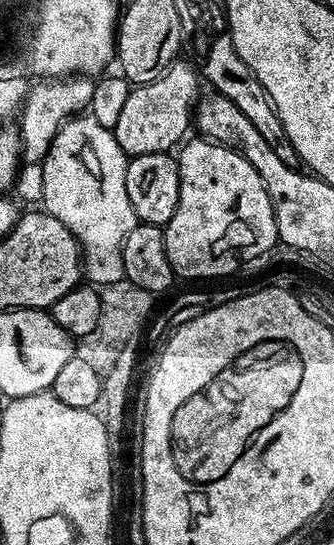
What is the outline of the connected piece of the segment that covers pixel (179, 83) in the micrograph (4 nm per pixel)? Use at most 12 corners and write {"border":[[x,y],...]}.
{"border":[[175,59],[131,88],[112,130],[127,158],[192,129],[200,74]]}

